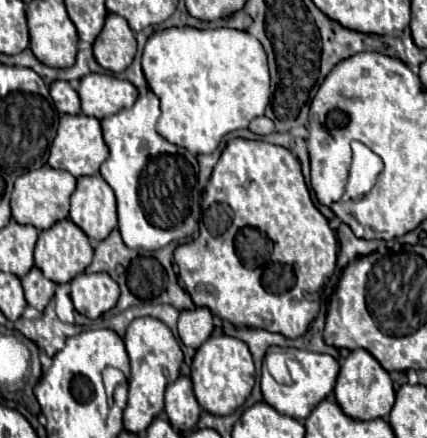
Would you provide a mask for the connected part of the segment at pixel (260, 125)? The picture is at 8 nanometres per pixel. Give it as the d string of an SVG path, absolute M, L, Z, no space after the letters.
M259 116L255 118L251 124L249 124L249 130L255 132L255 134L271 134L275 130L273 126L273 120L267 118L267 116Z

